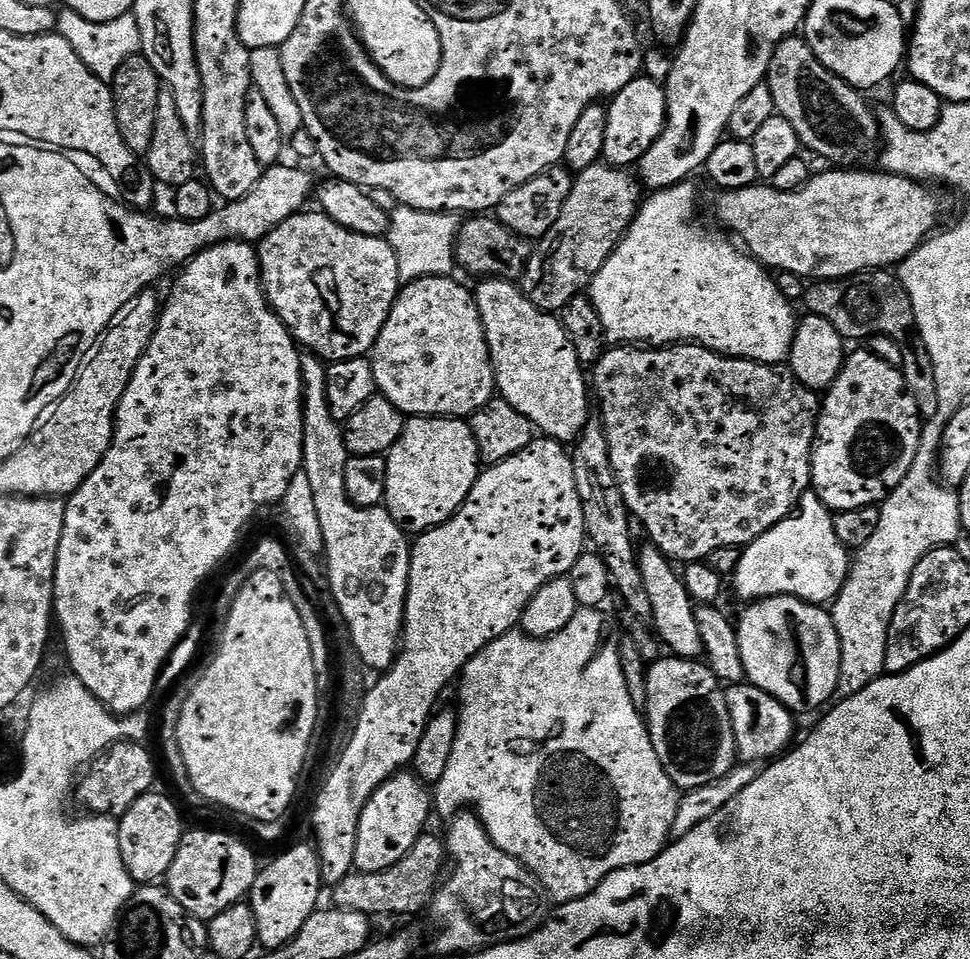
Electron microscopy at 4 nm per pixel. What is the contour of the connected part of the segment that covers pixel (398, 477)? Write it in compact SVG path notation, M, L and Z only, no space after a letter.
M414 416L404 421L404 429L386 454L386 494L383 507L398 522L405 533L419 534L436 528L452 519L452 515L466 502L474 482L482 471L478 446L474 442L471 423L447 416Z

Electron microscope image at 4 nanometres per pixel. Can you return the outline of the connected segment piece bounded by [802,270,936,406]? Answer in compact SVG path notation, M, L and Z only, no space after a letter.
M869 270L858 272L854 276L845 276L842 280L818 280L807 285L802 301L803 307L808 307L807 311L818 318L826 318L838 330L838 334L844 337L845 341L852 340L867 341L873 336L885 336L897 344L902 352L902 362L900 368L904 373L906 386L912 392L912 397L921 406L935 405L936 383L934 382L934 362L930 362L930 350L920 337L920 331L916 328L916 319L910 298L906 290L901 286L899 279L895 275L891 276L888 270Z

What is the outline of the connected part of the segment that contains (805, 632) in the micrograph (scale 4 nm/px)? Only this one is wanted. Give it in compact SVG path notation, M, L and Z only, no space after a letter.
M768 596L764 600L751 601L745 608L748 609L741 614L740 620L738 616L735 625L747 683L758 686L758 690L766 690L766 694L778 698L778 702L782 702L794 714L812 712L820 707L823 709L836 695L838 674L842 666L840 639L831 611L793 596Z

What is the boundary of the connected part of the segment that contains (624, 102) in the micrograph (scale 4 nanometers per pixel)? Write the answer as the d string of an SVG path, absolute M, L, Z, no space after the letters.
M641 74L630 82L630 86L611 97L607 109L603 159L617 168L627 169L629 166L639 165L646 150L650 150L650 146L654 146L654 142L662 134L668 117L668 99L664 93L664 84L651 80L647 74Z

